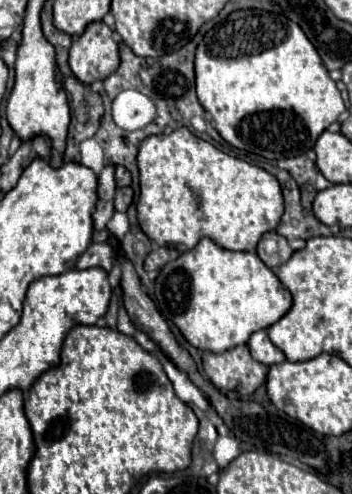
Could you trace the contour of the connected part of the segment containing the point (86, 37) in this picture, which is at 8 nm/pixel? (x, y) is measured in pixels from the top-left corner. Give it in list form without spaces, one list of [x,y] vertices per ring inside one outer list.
[[[103,21],[91,23],[83,35],[73,39],[69,51],[69,67],[73,75],[85,85],[103,81],[117,71],[117,41],[113,39],[113,31]]]

